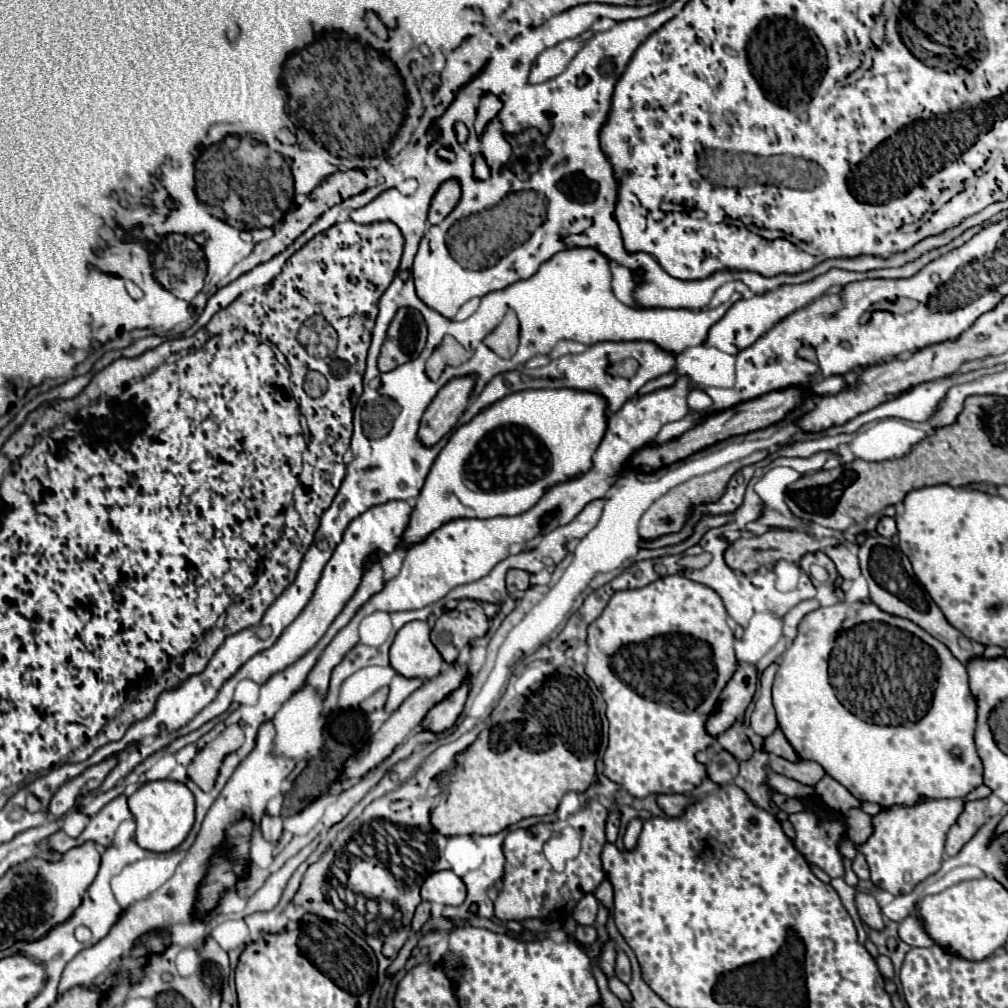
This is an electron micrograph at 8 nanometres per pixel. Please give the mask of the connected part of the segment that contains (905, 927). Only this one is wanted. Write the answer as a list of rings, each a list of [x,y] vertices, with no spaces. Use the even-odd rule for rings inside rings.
[[[910,915],[906,917],[900,927],[898,927],[898,937],[908,943],[910,947],[932,947],[934,941],[926,935],[926,931],[922,929],[922,923],[918,921],[918,917]]]

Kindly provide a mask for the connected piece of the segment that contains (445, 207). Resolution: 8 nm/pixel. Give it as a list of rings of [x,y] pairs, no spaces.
[[[450,179],[450,181],[442,183],[430,205],[430,213],[428,213],[430,225],[438,225],[440,221],[444,221],[452,213],[452,209],[458,205],[458,201],[460,201],[458,181]]]

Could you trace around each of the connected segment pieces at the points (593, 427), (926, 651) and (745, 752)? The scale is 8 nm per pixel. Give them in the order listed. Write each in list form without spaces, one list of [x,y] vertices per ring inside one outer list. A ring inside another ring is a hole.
[[[526,389],[526,391],[516,391],[516,393],[506,395],[504,399],[496,401],[494,405],[482,409],[472,421],[460,425],[450,435],[446,447],[436,457],[436,461],[434,461],[434,465],[432,465],[432,469],[430,469],[430,473],[426,477],[426,483],[424,483],[424,487],[422,487],[418,499],[416,499],[416,505],[412,509],[410,521],[408,521],[408,527],[406,527],[404,535],[402,535],[402,543],[410,543],[410,547],[416,545],[416,543],[422,543],[432,531],[442,527],[442,523],[448,523],[448,521],[454,521],[454,519],[468,519],[468,517],[488,519],[488,517],[498,517],[498,515],[520,515],[520,513],[528,511],[530,507],[534,507],[538,503],[538,499],[542,499],[542,495],[550,487],[590,471],[592,455],[598,449],[598,445],[600,445],[600,441],[604,437],[604,431],[606,431],[606,401],[600,395],[596,395],[596,393],[586,393],[586,391],[576,391],[576,389]]]
[[[836,603],[832,607],[820,607],[820,609],[808,613],[802,619],[796,639],[792,641],[792,645],[786,649],[786,653],[780,659],[778,679],[774,679],[774,687],[772,687],[772,699],[774,699],[778,725],[784,731],[788,743],[800,755],[800,759],[820,763],[830,777],[834,777],[840,785],[844,785],[860,801],[878,803],[882,807],[890,807],[890,805],[914,807],[922,799],[966,797],[972,789],[982,785],[982,761],[980,761],[980,757],[976,753],[976,747],[974,747],[976,701],[974,701],[974,697],[972,697],[972,693],[968,689],[966,667],[958,659],[954,659],[954,655],[950,653],[950,649],[944,643],[934,639],[930,633],[922,631],[922,627],[918,627],[916,623],[912,623],[908,619],[898,619],[898,617],[892,617],[892,615],[886,617],[886,613],[880,611],[878,607],[866,609],[866,607],[872,607],[872,605],[874,603],[864,605],[862,611],[866,611],[866,617],[876,615],[880,619],[870,621],[870,623],[860,623],[860,625],[854,625],[850,629],[844,629],[844,621],[848,619],[848,609],[850,609],[848,603]]]
[[[732,725],[728,731],[724,731],[718,737],[718,743],[730,751],[730,755],[734,755],[738,761],[748,761],[754,753],[754,747],[750,745],[748,737],[742,733],[742,729],[738,725]]]

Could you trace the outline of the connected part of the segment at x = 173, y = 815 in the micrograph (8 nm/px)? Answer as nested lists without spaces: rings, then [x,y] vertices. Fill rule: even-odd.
[[[152,781],[140,787],[134,795],[128,797],[128,807],[134,815],[134,821],[138,825],[136,829],[136,843],[142,849],[154,851],[154,853],[168,853],[176,849],[190,833],[194,825],[194,795],[192,791],[176,781]]]

